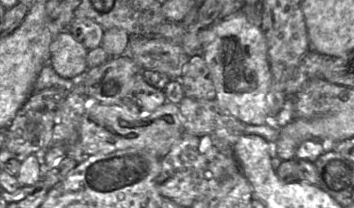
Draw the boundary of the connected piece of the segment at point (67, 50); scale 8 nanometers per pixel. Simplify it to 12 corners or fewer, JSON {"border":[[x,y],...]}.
{"border":[[68,29],[50,44],[48,63],[62,78],[87,71],[88,49]]}

